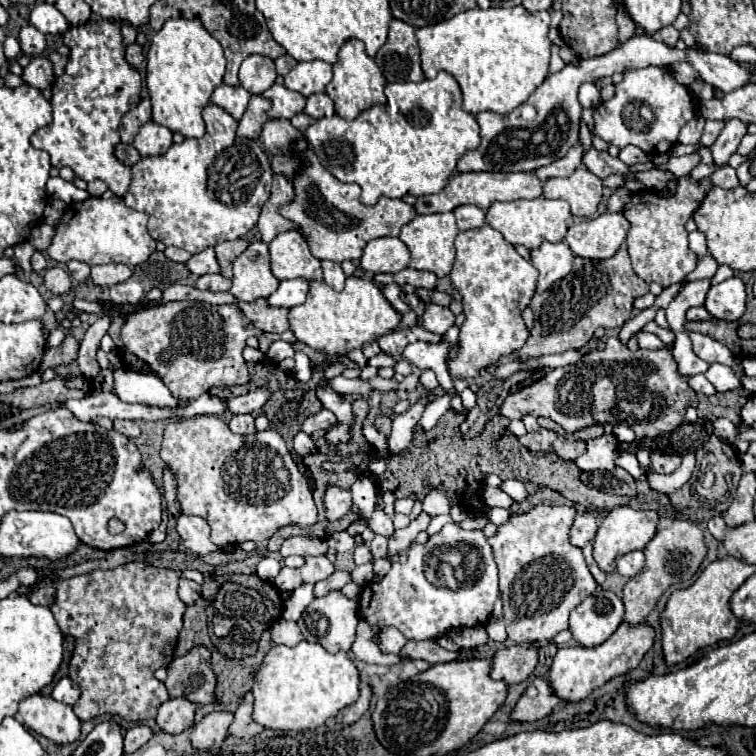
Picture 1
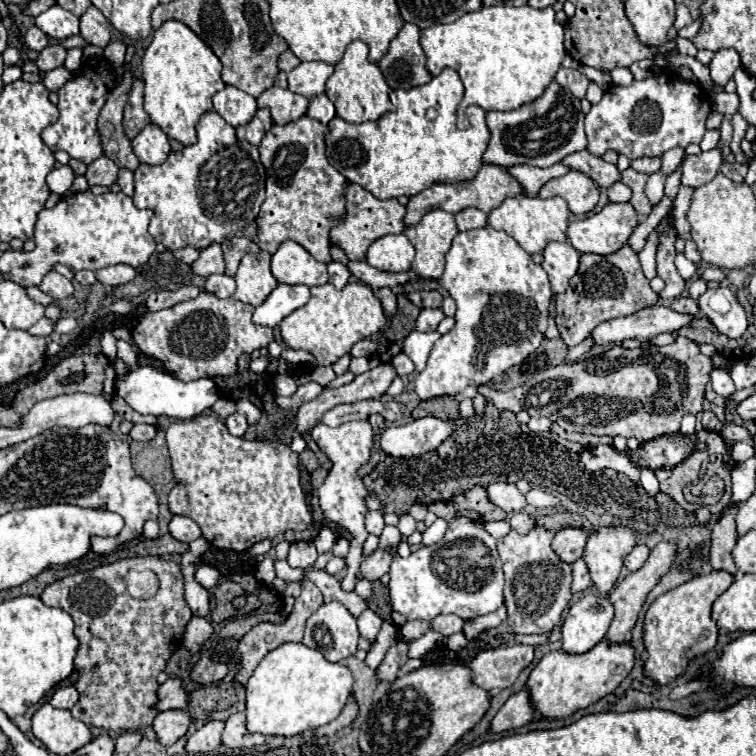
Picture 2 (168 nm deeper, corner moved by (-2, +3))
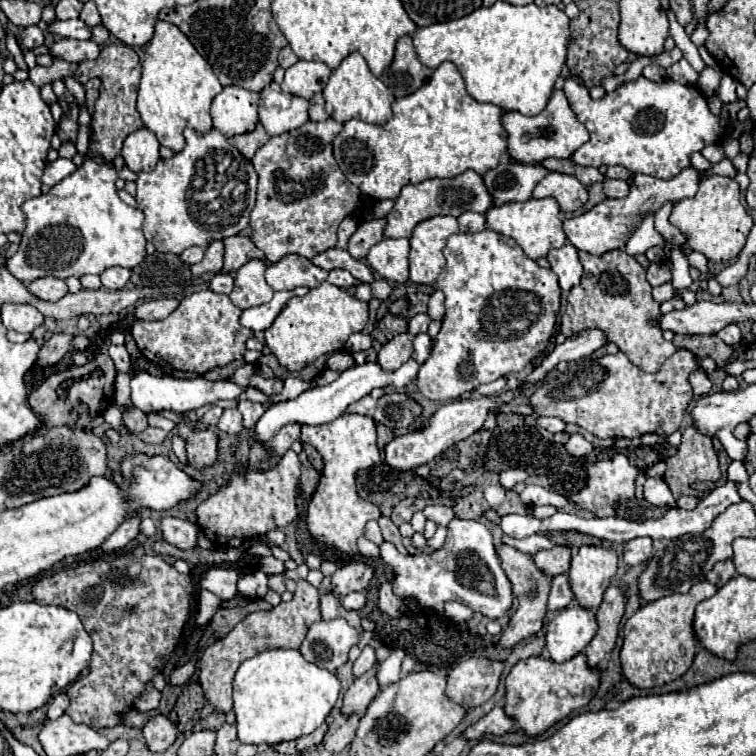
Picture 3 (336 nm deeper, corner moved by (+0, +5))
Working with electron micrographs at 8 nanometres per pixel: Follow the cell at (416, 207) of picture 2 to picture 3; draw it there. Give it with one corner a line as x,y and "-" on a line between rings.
466,171
458,177
452,179
428,179
418,185
406,185
398,199
394,201
392,211
386,215
386,227
384,227
384,237
410,237
412,229
436,215
452,215
460,217
466,211
476,211
476,213
486,213
492,207
492,197
482,181
482,177
474,171

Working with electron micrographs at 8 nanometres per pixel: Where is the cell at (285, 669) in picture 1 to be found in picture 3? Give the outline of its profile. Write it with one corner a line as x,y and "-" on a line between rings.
270,649
246,659
234,677
234,713
238,739
250,745
274,745
292,741
320,727
332,711
340,693
340,681
334,673
306,663
300,651

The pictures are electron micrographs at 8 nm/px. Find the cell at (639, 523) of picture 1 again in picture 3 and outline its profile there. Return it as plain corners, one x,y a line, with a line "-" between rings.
580,547
572,557
568,569
568,583
576,603
584,609
596,609
602,603
602,595
616,575
618,555
606,547

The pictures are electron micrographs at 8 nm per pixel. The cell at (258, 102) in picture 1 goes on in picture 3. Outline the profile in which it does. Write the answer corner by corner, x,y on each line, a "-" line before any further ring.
258,123
254,131
250,133
244,133
244,135
236,135
230,139
230,143
246,157
246,159
252,159
252,155
256,153
258,147
262,147
266,141
270,139
270,135
264,131
264,127

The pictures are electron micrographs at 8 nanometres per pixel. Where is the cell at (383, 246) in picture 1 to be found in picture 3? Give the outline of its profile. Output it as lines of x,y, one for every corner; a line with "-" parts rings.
382,239
378,245
370,249
366,263
380,277
394,283
406,283
408,281
408,253
410,253
408,239

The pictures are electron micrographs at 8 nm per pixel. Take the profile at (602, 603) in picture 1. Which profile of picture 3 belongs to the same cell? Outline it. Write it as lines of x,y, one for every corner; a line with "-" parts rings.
568,605
550,623
546,631
546,651
552,661
564,663
582,653
586,643
594,637
598,625
594,623
594,611
580,605

